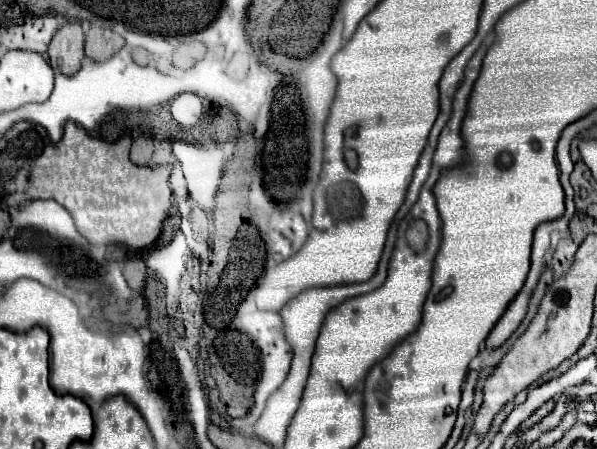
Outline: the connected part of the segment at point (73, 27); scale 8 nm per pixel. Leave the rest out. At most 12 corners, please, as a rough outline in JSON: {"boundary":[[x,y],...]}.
{"boundary":[[68,21],[50,41],[50,65],[64,75],[84,59],[80,21]]}

